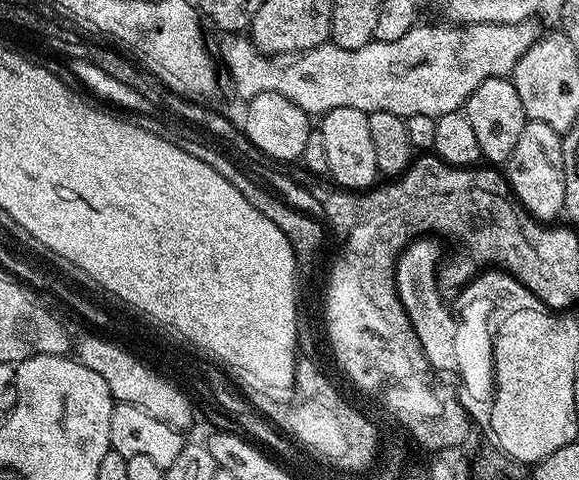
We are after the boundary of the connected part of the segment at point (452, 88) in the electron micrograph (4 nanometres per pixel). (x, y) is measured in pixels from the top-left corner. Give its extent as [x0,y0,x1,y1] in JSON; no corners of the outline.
[218,20,541,119]

